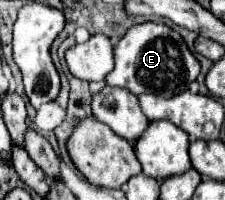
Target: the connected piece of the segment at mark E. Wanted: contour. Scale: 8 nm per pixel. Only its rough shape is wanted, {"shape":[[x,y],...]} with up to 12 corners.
{"shape":[[132,25],[106,85],[166,99],[200,63],[174,29]]}

